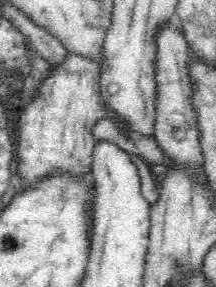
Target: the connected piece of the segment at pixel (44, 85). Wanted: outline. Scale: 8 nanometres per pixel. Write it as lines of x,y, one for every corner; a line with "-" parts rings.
67,50
65,54
65,60
61,60
57,65
51,65
47,76
39,82
39,86
35,88
35,95
33,96
32,102
24,108
24,111
20,115
19,121
19,134
21,139
19,140
19,146
17,148
17,154
20,160
18,160
18,177
22,178
22,186
27,186
27,184
33,184
37,178
43,178
43,176
49,176
53,172
66,172
67,174
72,174
73,176
78,176
81,178
83,174
87,174
91,170
92,156
94,153
95,139
91,135
91,126
95,124
98,120
109,117
111,111
102,102
102,97
100,96
100,65
101,61
93,60
90,56
81,56
80,54
75,54

